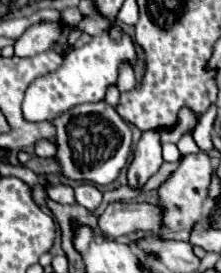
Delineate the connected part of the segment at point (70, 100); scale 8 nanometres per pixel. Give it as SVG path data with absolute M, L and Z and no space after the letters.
M107 33L93 37L85 47L73 49L57 71L37 77L29 85L29 89L25 91L25 99L23 99L25 119L27 121L51 121L55 119L55 115L63 115L63 111L69 111L71 107L77 107L81 103L101 101L105 97L107 87L117 81L117 69L123 61L135 63L135 45L127 35L123 35L121 41L111 41Z

